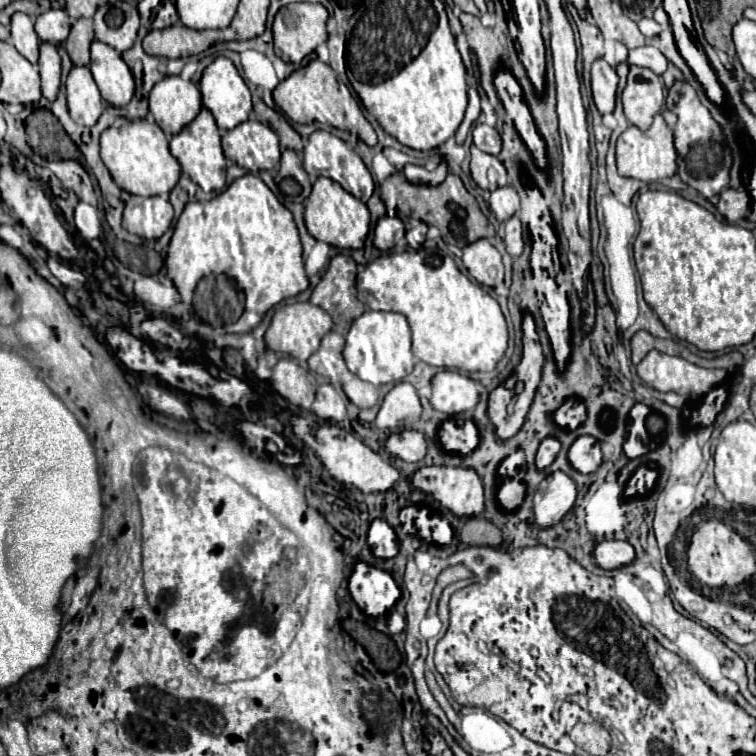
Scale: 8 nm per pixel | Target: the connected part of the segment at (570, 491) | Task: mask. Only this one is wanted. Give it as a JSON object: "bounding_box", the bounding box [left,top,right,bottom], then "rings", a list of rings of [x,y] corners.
{"bounding_box":[535,472,575,528],"rings":[[[565,472],[549,474],[535,492],[535,522],[543,528],[557,524],[575,504],[575,482]]]}

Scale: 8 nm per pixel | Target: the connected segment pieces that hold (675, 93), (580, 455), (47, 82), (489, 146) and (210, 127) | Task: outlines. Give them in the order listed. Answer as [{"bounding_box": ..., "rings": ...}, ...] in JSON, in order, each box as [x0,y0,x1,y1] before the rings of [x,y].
[{"bounding_box":[665,80,733,202],"rings":[[[675,80],[667,92],[665,100],[667,110],[677,116],[677,124],[673,128],[675,134],[675,150],[677,150],[677,176],[691,188],[695,188],[709,202],[717,202],[717,196],[723,188],[729,186],[729,172],[733,166],[733,158],[729,158],[729,150],[725,148],[707,148],[711,142],[723,142],[723,130],[713,120],[711,112],[699,102],[699,96],[691,84],[685,80]]]},{"bounding_box":[569,436,603,474],"rings":[[[579,436],[569,450],[569,462],[583,474],[595,472],[603,464],[601,444],[593,436]]]},{"bounding_box":[39,44,61,100],"rings":[[[41,44],[39,56],[39,74],[41,74],[41,92],[47,100],[55,100],[61,84],[61,58],[53,44]]]},{"bounding_box":[473,124,501,156],"rings":[[[477,124],[473,128],[473,144],[479,150],[493,154],[493,156],[497,156],[501,152],[501,136],[497,134],[495,128],[491,128],[487,124]]]},{"bounding_box":[169,108,225,192],"rings":[[[207,108],[199,112],[199,116],[189,122],[179,134],[175,134],[169,142],[171,154],[179,160],[181,170],[199,184],[205,192],[219,192],[225,188],[225,156],[221,150],[221,136],[217,130],[217,124]]]}]

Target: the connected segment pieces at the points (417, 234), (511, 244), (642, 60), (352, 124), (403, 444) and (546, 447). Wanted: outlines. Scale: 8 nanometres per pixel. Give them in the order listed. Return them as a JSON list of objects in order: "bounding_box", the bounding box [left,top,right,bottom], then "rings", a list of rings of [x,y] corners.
[{"bounding_box":[405,222,427,248],"rings":[[[419,222],[417,226],[413,226],[413,228],[407,230],[405,238],[407,238],[407,242],[409,242],[411,248],[421,248],[423,242],[425,242],[425,234],[427,234],[427,224]]]},{"bounding_box":[503,216,523,256],"rings":[[[517,216],[509,218],[505,222],[505,236],[503,236],[503,242],[505,242],[505,248],[507,248],[507,254],[509,256],[519,256],[523,252],[523,238],[521,238],[521,222]]]},{"bounding_box":[629,46,667,76],"rings":[[[641,46],[641,48],[635,48],[629,52],[629,64],[645,66],[661,76],[667,68],[667,58],[653,46]]]},{"bounding_box":[273,60,377,146],"rings":[[[311,60],[307,66],[291,72],[283,82],[277,84],[273,90],[273,100],[279,110],[283,110],[293,122],[299,124],[311,124],[311,122],[321,122],[329,124],[341,130],[355,132],[359,140],[363,140],[367,146],[377,144],[377,134],[373,132],[371,124],[363,116],[361,104],[357,96],[337,80],[337,74],[333,68],[321,60]]]},{"bounding_box":[385,430,427,462],"rings":[[[403,430],[403,432],[391,434],[385,448],[389,454],[399,456],[401,460],[419,462],[427,454],[427,440],[417,430]]]},{"bounding_box":[535,436,561,470],"rings":[[[547,436],[547,438],[541,442],[539,450],[537,450],[537,458],[535,458],[537,468],[539,468],[539,470],[547,468],[547,466],[555,460],[555,456],[557,456],[559,450],[561,450],[561,442],[559,442],[555,436]]]}]

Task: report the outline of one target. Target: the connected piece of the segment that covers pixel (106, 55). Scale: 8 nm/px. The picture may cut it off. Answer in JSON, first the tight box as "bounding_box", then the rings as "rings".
{"bounding_box":[89,40,135,106],"rings":[[[95,40],[91,44],[91,64],[89,70],[101,90],[101,96],[111,106],[127,106],[135,92],[135,82],[129,66],[123,62],[123,58],[109,48],[109,44],[103,44]]]}

